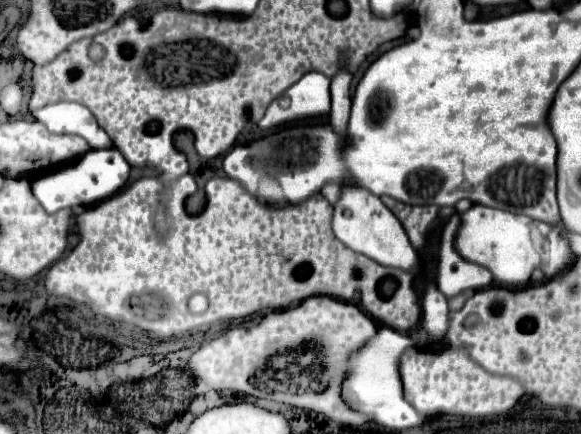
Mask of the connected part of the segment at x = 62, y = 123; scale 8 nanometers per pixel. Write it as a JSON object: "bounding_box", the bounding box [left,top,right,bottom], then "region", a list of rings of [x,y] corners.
{"bounding_box":[34,102,112,148],"region":[[[58,102],[34,110],[34,118],[42,122],[52,134],[78,134],[86,138],[90,148],[112,148],[112,140],[98,126],[92,112],[78,102]]]}

